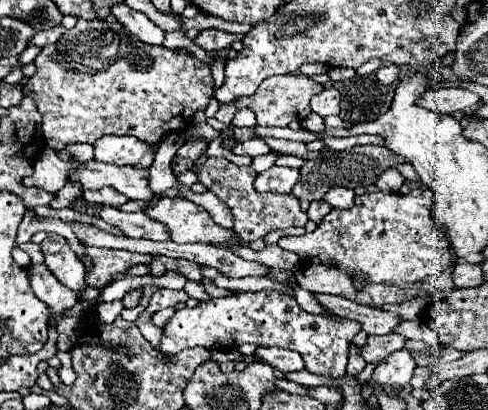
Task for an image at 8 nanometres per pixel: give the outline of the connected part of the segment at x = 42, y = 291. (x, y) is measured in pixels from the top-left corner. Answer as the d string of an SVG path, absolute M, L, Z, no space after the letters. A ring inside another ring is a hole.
M45 264L29 266L29 282L31 282L33 294L39 300L43 300L53 314L59 314L77 304L77 294L65 288L59 280L55 280L55 274L51 274L51 270Z

